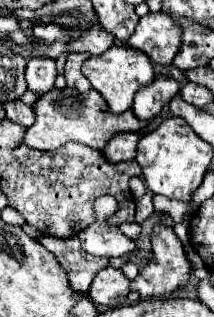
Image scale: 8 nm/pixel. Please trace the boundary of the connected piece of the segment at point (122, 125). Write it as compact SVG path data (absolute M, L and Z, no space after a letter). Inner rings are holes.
M54 88L52 92L48 92L46 96L40 96L36 100L34 112L36 112L36 122L30 128L26 128L24 144L32 146L36 150L44 150L44 152L54 152L68 142L80 142L90 148L104 150L106 144L114 136L118 136L122 132L144 132L148 128L148 122L138 120L132 114L132 110L126 110L122 114L112 114L96 90L80 94L80 92L68 90L68 88L64 88L64 90Z

